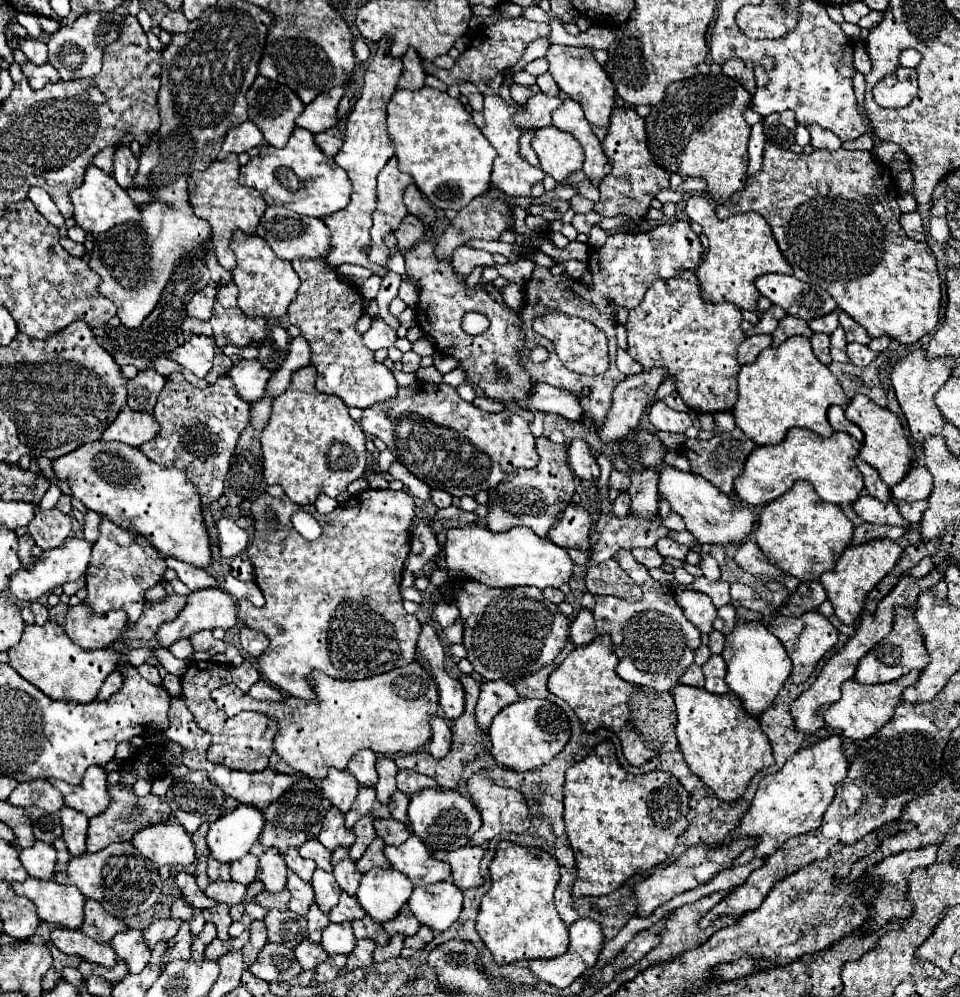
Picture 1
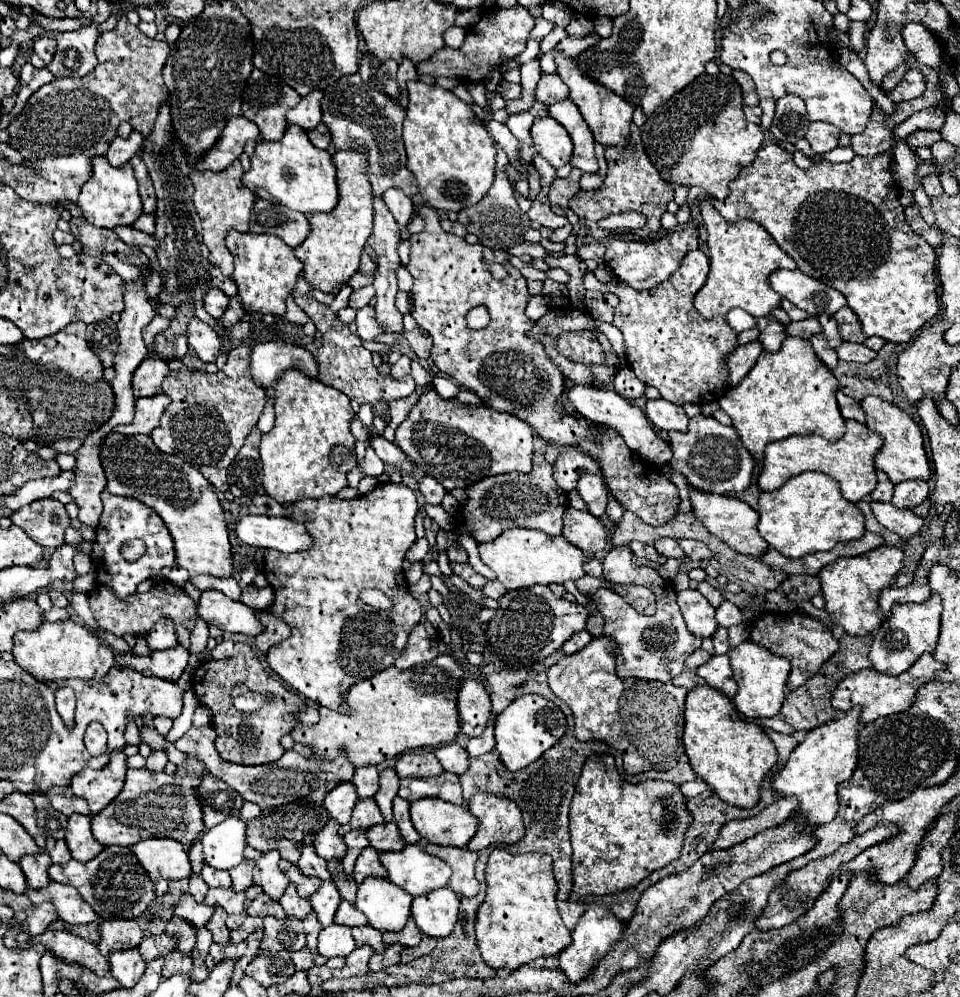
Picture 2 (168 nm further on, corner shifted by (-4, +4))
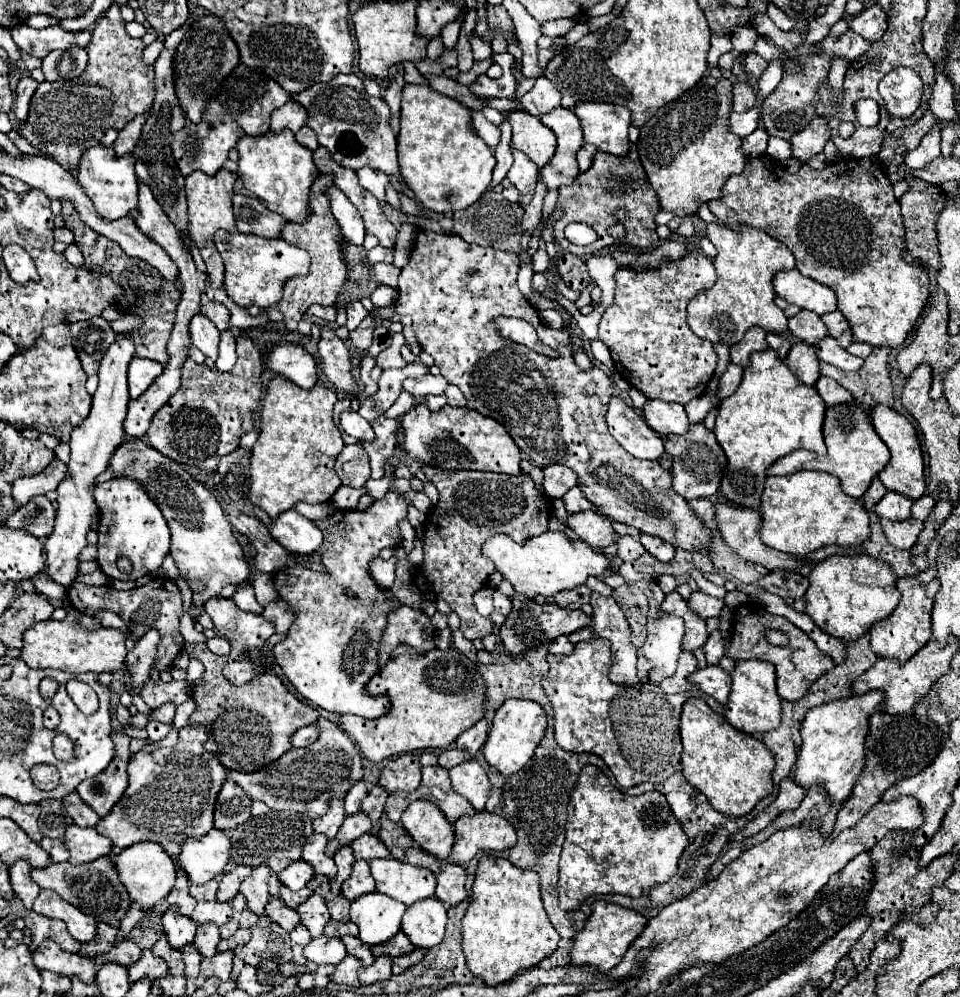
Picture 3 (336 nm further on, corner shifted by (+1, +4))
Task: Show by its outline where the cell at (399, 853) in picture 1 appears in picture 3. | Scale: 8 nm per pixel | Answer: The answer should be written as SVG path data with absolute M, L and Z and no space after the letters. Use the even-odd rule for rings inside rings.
M372 859L370 871L376 881L376 891L394 897L406 905L434 897L434 875L422 867L412 867L398 859Z

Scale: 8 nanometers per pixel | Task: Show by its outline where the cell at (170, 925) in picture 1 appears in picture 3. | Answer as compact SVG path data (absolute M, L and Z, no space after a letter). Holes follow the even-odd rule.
M144 949L142 951L142 959L138 959L138 963L134 967L128 967L130 971L130 981L138 981L142 977L148 977L148 979L156 979L156 977L162 977L168 973L168 963L160 957L156 957L152 953L152 949Z

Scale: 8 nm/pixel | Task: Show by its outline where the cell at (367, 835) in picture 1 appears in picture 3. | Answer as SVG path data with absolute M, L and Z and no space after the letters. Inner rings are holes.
M346 845L346 847L340 847L338 851L336 851L336 855L334 855L334 861L336 861L336 867L338 867L338 875L334 877L334 885L336 887L332 887L332 891L334 893L338 893L340 891L340 885L344 883L344 879L350 875L350 871L352 871L352 863L354 863L354 855L352 855L352 851L350 851L350 845Z

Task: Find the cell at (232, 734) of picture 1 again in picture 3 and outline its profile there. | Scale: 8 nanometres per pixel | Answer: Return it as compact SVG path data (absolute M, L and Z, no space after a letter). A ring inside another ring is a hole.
M194 643L184 647L188 655L196 657L204 665L204 675L194 683L192 699L198 709L192 715L192 723L202 723L208 727L210 737L206 741L206 751L218 755L218 761L232 771L258 771L264 765L276 761L286 753L290 745L290 735L300 727L312 725L318 719L318 711L302 701L298 701L286 685L270 671L258 671L258 675L242 685L234 687L226 681L222 669L226 657L214 655L206 643Z

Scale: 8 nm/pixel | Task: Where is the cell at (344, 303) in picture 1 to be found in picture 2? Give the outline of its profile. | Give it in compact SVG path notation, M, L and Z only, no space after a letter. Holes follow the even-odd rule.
M299 277L297 281L297 287L293 291L295 295L295 303L309 315L309 319L315 323L315 327L321 331L323 335L323 345L319 347L319 355L317 355L317 365L319 365L319 381L329 385L329 387L335 387L339 389L341 393L345 393L349 399L357 401L359 405L361 403L371 403L375 413L381 415L387 405L395 399L401 399L401 397L407 397L415 391L417 383L411 375L403 377L403 379L391 379L389 375L383 377L379 375L379 369L373 365L371 361L371 351L367 351L363 345L361 345L361 339L357 335L353 335L349 331L347 325L343 325L335 311L331 311L327 305L323 303L317 303L313 301L307 293L311 291L313 287Z

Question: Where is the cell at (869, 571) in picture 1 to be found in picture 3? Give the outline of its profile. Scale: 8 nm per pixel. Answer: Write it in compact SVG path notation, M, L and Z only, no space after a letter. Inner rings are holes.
M866 553L828 557L826 561L814 565L808 579L810 587L806 591L806 613L824 633L842 641L856 641L862 637L874 623L886 619L900 601L900 593L896 589L898 577L892 565Z

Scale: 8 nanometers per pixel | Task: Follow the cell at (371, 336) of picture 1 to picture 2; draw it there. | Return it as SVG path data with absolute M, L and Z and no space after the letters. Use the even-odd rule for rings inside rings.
M365 305L363 309L357 311L355 325L357 325L357 335L359 335L363 341L375 341L375 337L383 335L381 327L379 327L377 321L375 321L375 309L373 309L371 305Z

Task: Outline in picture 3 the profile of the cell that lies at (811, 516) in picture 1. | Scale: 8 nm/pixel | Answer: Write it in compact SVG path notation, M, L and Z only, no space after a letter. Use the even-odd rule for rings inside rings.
M798 471L784 477L768 477L760 499L760 539L778 551L804 557L826 545L854 547L868 539L868 513L858 499L844 495L840 479L822 471Z

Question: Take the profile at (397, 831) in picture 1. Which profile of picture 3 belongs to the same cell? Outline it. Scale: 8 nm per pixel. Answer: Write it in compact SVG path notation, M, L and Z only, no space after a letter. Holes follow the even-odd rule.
M372 833L358 837L352 843L352 849L354 849L354 859L372 861L376 857L390 857L390 851L386 851L386 845L378 839L378 835L372 835Z

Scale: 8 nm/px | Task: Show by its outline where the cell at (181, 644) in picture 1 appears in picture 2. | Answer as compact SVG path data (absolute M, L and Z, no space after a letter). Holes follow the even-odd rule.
M181 645L167 649L167 651L153 651L149 657L137 657L137 655L117 655L119 667L133 667L135 671L149 671L155 677L177 681L181 673L187 667L189 651Z

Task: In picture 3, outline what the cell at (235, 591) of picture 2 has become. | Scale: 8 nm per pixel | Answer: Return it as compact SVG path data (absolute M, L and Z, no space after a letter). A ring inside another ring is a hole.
M246 583L246 585L238 587L232 599L234 599L234 603L236 603L240 609L254 611L256 615L260 615L260 613L262 613L262 607L260 607L260 603L256 601L256 597L254 597L254 587L252 587L250 583Z

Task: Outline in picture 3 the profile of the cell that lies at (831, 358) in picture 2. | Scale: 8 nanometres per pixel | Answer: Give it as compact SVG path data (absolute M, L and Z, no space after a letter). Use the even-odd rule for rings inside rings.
M796 343L790 349L786 363L794 371L794 375L806 385L814 385L820 377L820 359L816 355L816 347L810 343Z

